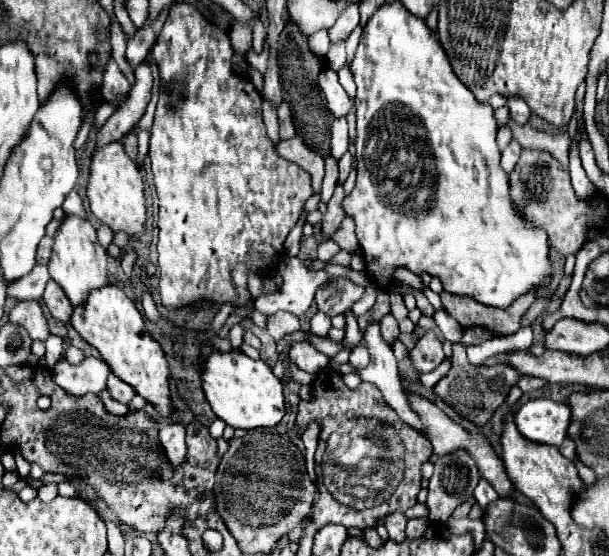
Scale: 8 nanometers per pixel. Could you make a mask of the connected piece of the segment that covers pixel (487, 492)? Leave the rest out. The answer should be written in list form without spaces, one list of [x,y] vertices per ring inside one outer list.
[[[480,481],[480,483],[478,483],[478,487],[476,487],[476,491],[474,491],[474,497],[476,497],[478,505],[486,511],[486,507],[488,507],[492,501],[496,501],[496,499],[498,499],[498,493],[494,491],[494,487],[492,487],[490,483]]]

